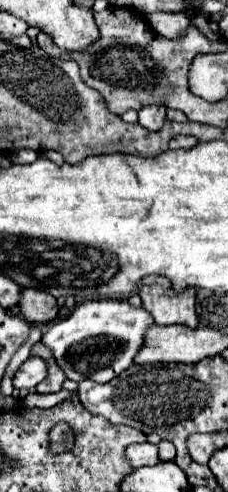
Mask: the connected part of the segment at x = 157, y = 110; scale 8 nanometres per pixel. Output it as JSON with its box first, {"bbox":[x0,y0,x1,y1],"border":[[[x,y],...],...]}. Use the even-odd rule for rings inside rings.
{"bbox":[139,105,165,131],"border":[[[147,105],[139,111],[139,123],[145,127],[145,129],[151,129],[151,131],[157,131],[163,121],[165,121],[165,109],[163,105]]]}

